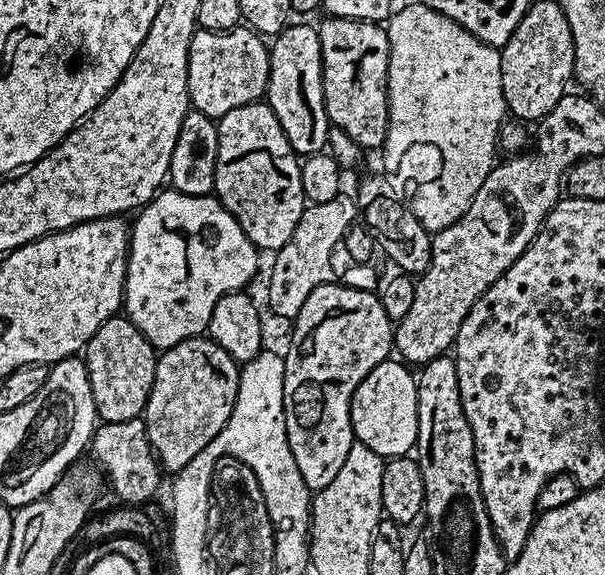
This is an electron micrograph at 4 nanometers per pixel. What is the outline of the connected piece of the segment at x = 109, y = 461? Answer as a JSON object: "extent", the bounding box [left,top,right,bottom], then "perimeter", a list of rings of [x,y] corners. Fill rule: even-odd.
{"extent":[92,417,164,504],"perimeter":[[[141,417],[123,422],[102,422],[92,435],[92,451],[98,457],[97,465],[110,477],[114,494],[126,504],[146,504],[158,490],[164,477],[158,459],[146,435],[146,423]]]}

